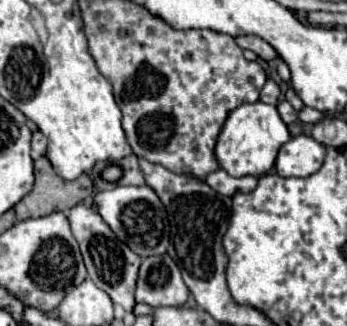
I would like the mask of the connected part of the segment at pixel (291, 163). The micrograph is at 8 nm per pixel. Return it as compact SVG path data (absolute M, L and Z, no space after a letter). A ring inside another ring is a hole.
M311 135L291 137L285 145L281 145L275 171L281 177L309 177L323 165L325 147L315 141Z

